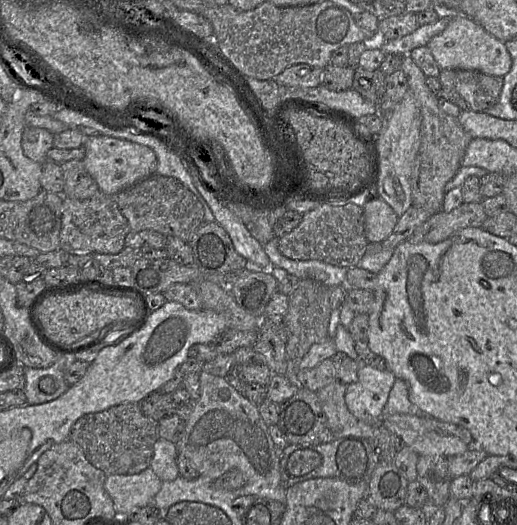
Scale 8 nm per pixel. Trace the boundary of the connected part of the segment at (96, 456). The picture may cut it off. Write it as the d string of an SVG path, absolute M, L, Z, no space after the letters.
M123 403L80 417L73 424L69 439L77 443L87 460L107 476L132 475L150 467L154 444L159 438L157 424L142 413L139 403Z

